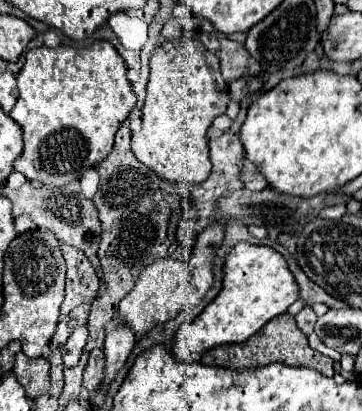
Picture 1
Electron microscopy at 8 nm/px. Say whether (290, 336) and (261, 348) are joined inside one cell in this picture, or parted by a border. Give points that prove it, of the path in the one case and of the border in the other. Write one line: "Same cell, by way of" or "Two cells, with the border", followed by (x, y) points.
Same cell, by way of (262, 345)

